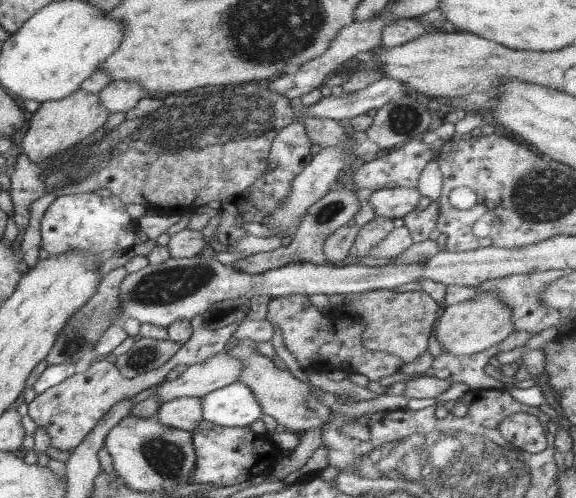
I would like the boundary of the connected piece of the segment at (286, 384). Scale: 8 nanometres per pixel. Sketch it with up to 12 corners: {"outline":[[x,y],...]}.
{"outline":[[243,338],[225,352],[262,413],[303,433],[331,411]]}

